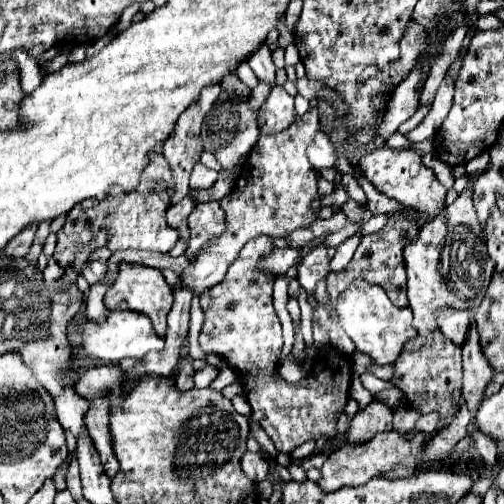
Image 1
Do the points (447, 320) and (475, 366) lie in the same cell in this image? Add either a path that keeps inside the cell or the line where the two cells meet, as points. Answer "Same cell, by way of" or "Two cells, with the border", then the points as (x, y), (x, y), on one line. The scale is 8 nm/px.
Two cells, with the border (461, 346), (464, 344), (464, 341), (466, 340), (469, 328), (471, 327), (471, 322), (473, 320)

